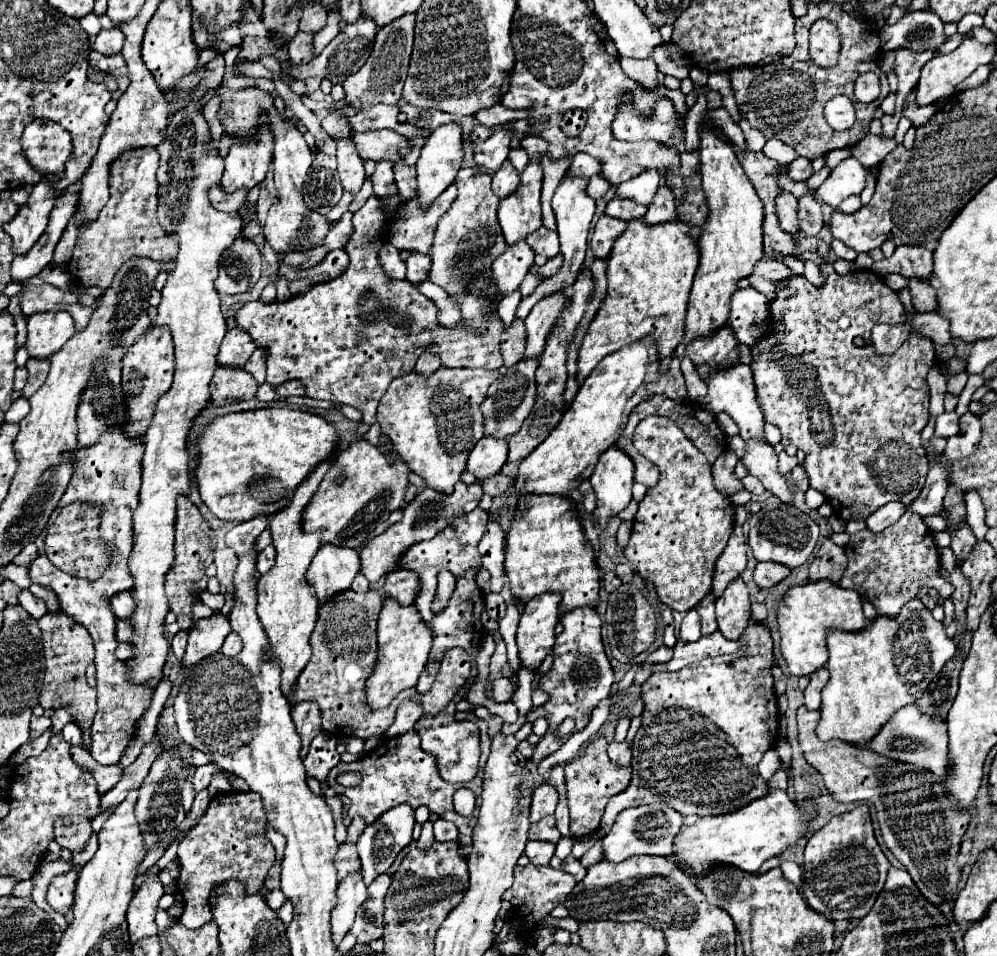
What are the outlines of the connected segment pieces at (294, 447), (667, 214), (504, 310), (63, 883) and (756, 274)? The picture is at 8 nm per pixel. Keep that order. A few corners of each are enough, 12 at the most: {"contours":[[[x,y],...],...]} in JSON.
{"contours":[[[264,407],[202,427],[204,505],[280,511],[336,449],[318,415]],[[660,185],[642,221],[656,225],[678,217],[676,193]],[[519,288],[498,304],[497,313],[508,327],[521,301]],[[76,869],[52,879],[46,901],[64,915],[72,907]],[[760,259],[746,277],[774,299],[776,283],[794,275],[782,261]]]}

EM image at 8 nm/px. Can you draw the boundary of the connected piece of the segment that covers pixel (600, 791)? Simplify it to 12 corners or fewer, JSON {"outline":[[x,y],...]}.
{"outline":[[606,739],[566,763],[574,839],[592,835],[632,769],[612,765]]}

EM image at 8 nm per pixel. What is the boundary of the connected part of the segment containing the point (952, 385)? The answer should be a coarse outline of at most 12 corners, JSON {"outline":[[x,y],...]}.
{"outline":[[968,373],[948,377],[948,393],[960,395],[968,381]]}

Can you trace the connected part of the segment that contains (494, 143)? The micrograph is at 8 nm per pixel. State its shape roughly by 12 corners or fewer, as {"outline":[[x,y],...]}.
{"outline":[[502,127],[474,151],[474,163],[500,169],[508,157],[512,133]]}

